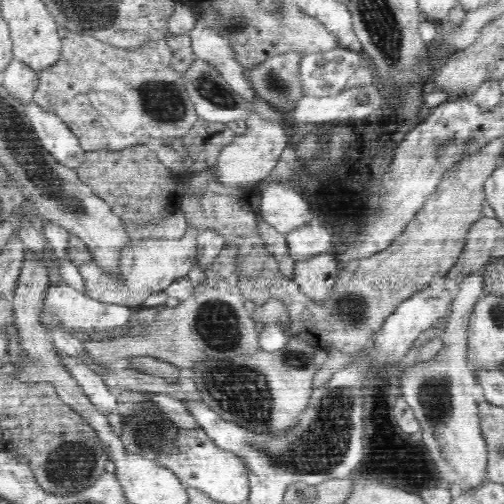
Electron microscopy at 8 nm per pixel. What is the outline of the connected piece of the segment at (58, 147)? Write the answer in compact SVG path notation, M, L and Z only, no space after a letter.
M22 102L23 110L26 111L30 127L40 139L41 145L56 159L59 163L76 170L82 164L86 151L80 146L78 137L62 122L62 119L54 113L49 113L35 102Z

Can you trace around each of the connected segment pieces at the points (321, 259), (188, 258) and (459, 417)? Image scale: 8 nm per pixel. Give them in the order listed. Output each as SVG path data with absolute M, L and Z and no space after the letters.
M331 252L300 258L294 264L294 280L310 301L325 302L334 288L336 260Z
M188 225L185 235L179 239L128 239L127 244L119 250L119 265L114 270L104 270L96 261L88 261L80 266L85 281L84 294L100 303L132 309L143 307L150 295L165 291L178 278L188 277L188 272L197 262L198 235L197 227Z
M483 276L458 280L458 290L447 317L443 347L430 360L418 360L402 372L402 394L420 423L422 440L430 450L443 485L458 484L462 492L475 489L487 478L487 444L479 423L478 404L486 401L484 389L469 364L468 326L475 302L483 294Z

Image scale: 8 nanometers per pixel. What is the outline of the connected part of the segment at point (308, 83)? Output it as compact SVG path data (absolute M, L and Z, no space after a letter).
M342 46L329 51L304 54L301 81L305 96L322 98L340 93L365 61L362 52Z

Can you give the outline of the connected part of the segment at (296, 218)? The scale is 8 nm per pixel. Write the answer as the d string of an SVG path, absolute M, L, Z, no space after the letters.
M264 180L260 185L259 197L263 220L282 234L314 223L306 198L289 185Z

